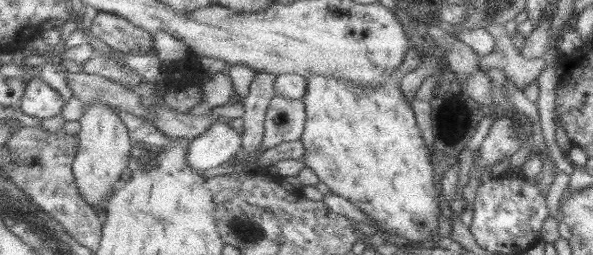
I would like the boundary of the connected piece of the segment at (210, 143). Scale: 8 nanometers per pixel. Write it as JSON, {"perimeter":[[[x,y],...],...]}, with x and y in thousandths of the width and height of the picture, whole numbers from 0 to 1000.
{"perimeter":[[[368,478],[349,525],[325,549],[317,639],[354,682],[386,663],[403,588],[411,580],[410,533],[393,498]]]}

